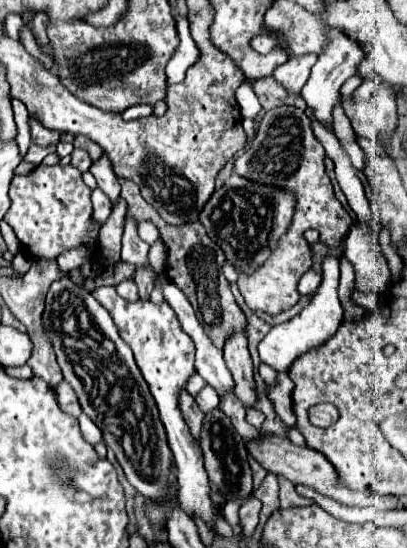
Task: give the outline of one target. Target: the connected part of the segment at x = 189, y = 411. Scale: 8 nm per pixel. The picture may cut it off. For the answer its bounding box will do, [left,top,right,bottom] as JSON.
[179,391,203,441]

